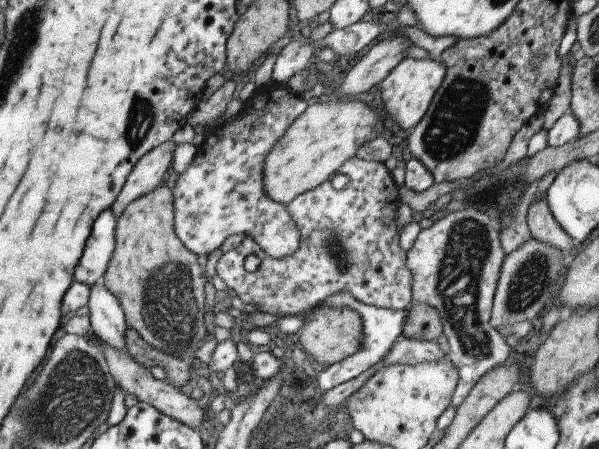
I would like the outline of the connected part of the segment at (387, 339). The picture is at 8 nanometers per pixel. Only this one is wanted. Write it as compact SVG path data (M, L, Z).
M339 292L333 294L332 296L326 297L314 309L319 309L320 307L336 308L337 305L351 308L360 315L362 327L361 342L360 347L358 347L358 350L354 352L353 355L347 356L344 360L331 364L330 366L326 367L325 370L319 372L316 387L318 385L318 390L321 390L322 392L357 377L365 370L373 367L380 359L383 359L388 354L388 351L393 347L396 340L400 340L400 338L402 338L402 325L407 313L407 309L381 309L370 305L365 305L347 292Z

